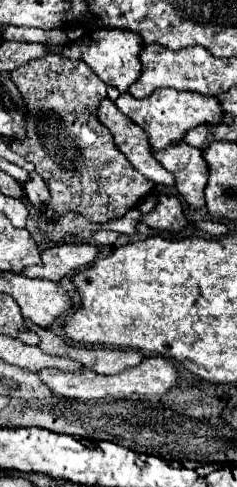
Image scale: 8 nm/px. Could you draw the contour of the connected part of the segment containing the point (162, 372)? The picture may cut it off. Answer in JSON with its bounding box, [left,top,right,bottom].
[38,356,176,400]

